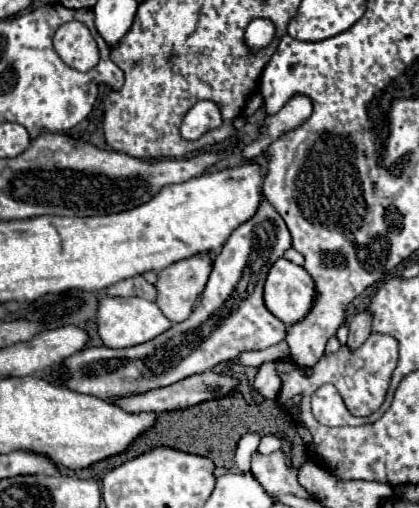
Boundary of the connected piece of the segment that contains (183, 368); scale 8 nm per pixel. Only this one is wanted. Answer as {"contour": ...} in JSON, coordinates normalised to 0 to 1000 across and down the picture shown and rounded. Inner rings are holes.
{"contour":[[[625,394],[616,417],[549,461],[525,500],[511,508],[506,539],[477,594],[439,634],[415,638],[382,661],[315,685],[272,689],[239,681],[172,697],[134,724],[138,752],[162,768],[267,791],[320,776],[348,776],[492,732],[525,713],[563,705],[573,693],[635,689],[663,677],[683,661],[683,638],[635,610],[625,563],[644,524],[673,508],[692,484],[697,476],[683,441],[644,398]]]}

